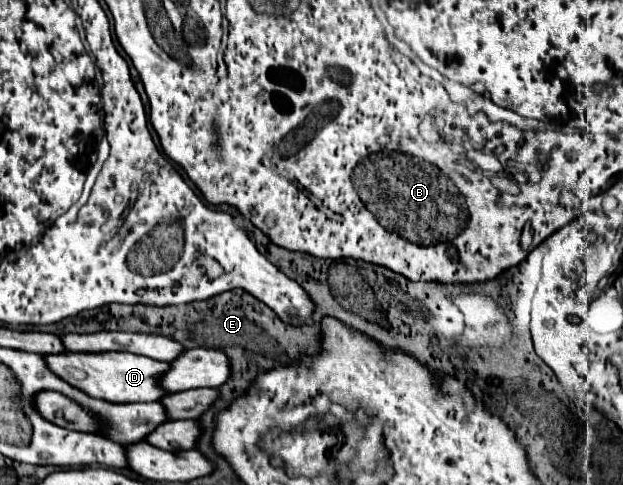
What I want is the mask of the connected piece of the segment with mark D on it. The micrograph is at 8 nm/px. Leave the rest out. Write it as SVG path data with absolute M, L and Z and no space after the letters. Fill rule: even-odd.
M104 352L104 354L50 354L46 362L54 374L58 374L68 384L84 390L94 398L102 398L108 402L158 402L168 392L160 386L160 376L166 374L170 368L166 362L150 360L146 356L130 354L130 352ZM68 368L78 368L86 374L84 380L76 380L68 374Z

